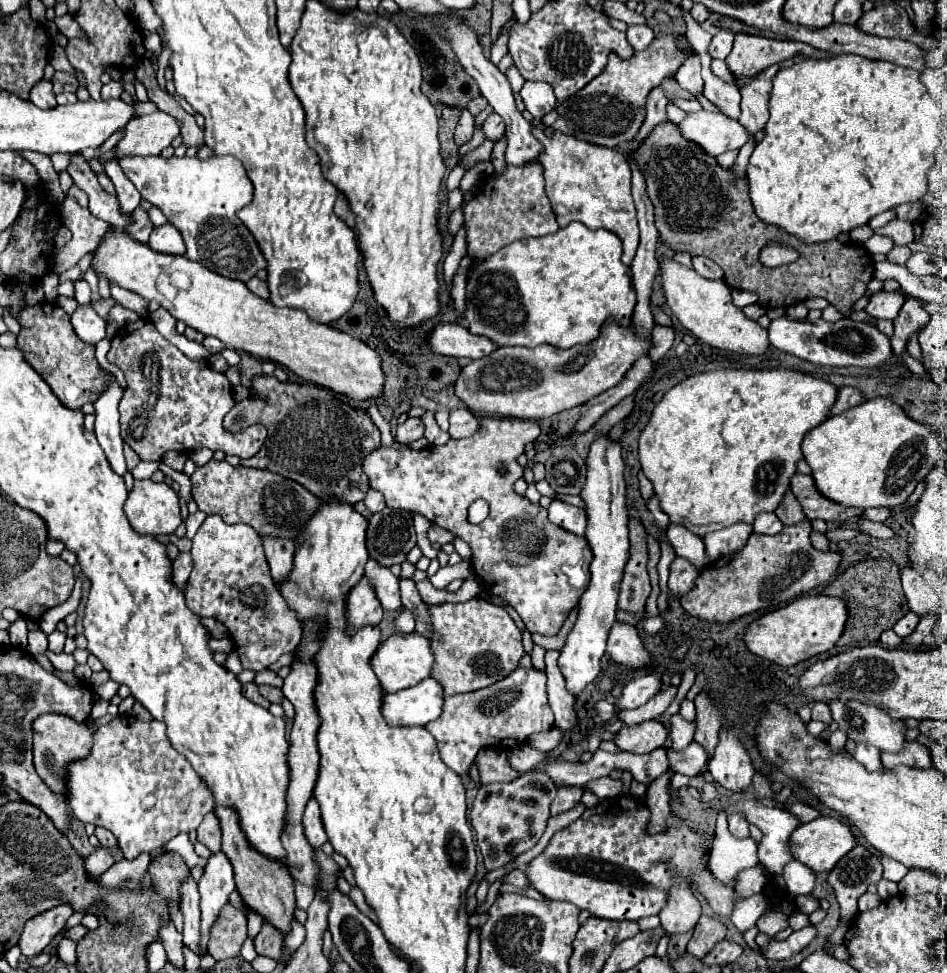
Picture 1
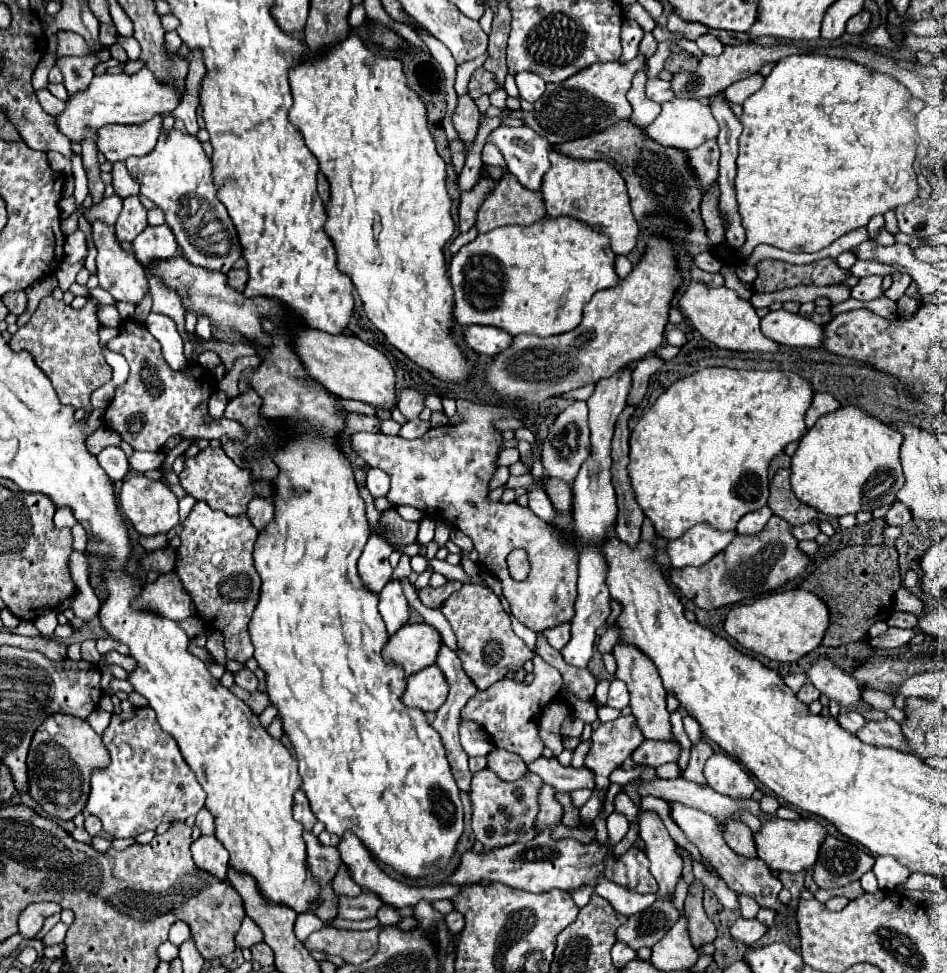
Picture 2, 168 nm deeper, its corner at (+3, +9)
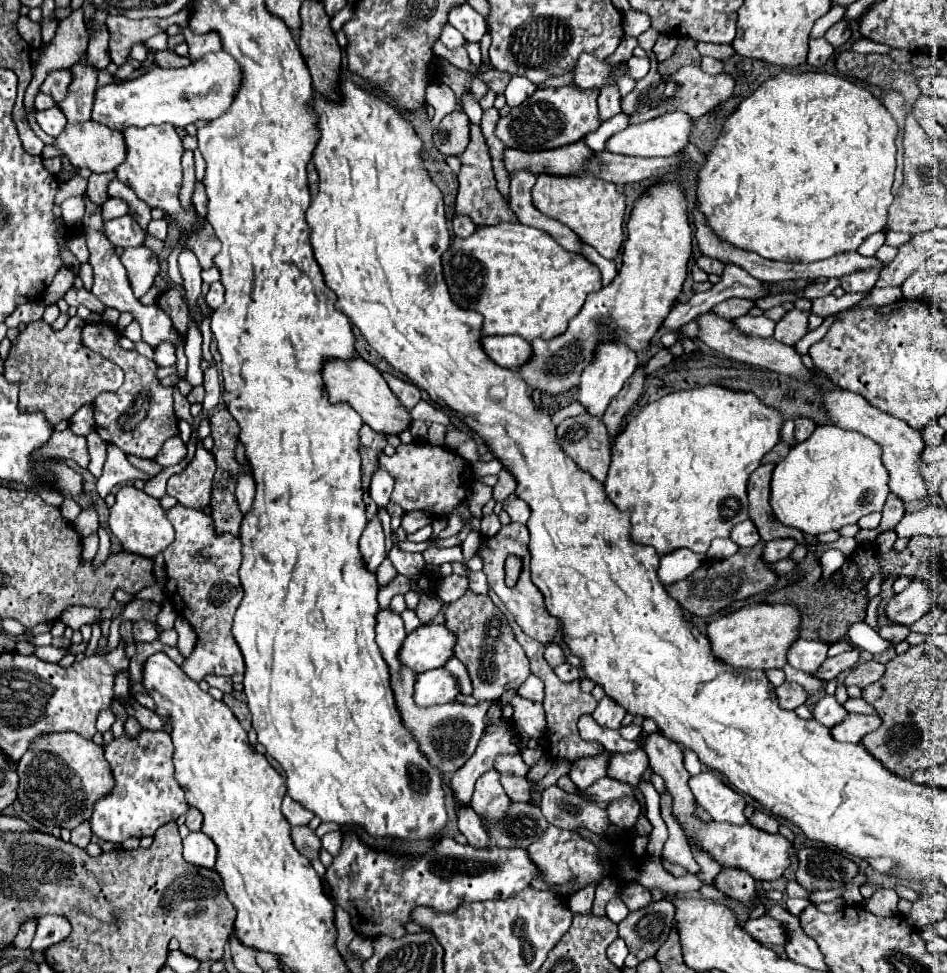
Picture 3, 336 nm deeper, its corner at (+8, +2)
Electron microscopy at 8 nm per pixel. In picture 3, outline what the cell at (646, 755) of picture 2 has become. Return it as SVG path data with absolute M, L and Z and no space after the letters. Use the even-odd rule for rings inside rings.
M636 749L634 753L618 753L618 755L610 757L608 771L606 771L608 777L612 777L616 781L624 781L634 789L635 798L640 803L644 815L646 815L645 799L639 790L638 783L640 783L640 777L646 767L648 767L646 753L642 749Z

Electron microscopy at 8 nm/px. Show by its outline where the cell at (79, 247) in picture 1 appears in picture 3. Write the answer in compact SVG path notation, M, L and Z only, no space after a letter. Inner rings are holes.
M108 199L108 201L102 205L102 217L104 217L104 221L122 217L122 215L126 215L126 213L128 213L128 205L126 205L126 201L122 201L122 199Z

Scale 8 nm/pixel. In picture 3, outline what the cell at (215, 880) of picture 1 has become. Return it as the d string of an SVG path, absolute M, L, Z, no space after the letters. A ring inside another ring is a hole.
M202 831L188 833L188 837L184 837L182 843L184 843L184 859L188 863L208 867L208 869L214 867L214 863L216 863L216 845L208 835L204 835Z

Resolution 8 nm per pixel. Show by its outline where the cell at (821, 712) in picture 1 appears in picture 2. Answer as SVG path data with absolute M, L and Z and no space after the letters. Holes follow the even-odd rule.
M807 682L807 684L797 692L797 698L799 698L801 702L805 702L805 704L811 704L811 702L819 700L819 696L821 696L821 692L815 690L815 686L811 686L809 682Z

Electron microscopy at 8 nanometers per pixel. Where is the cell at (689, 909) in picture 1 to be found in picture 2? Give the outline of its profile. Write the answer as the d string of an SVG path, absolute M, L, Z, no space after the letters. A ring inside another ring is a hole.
M643 812L643 830L639 832L647 848L647 858L651 862L651 874L659 884L659 898L669 900L675 896L677 882L681 880L683 860L677 852L677 844L669 836L663 820L655 812Z

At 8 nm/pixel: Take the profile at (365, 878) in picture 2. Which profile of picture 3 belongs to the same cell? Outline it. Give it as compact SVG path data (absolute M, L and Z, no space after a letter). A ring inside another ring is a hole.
M334 831L334 833L326 833L322 839L322 847L332 853L332 855L338 855L338 849L340 849L340 843L342 843L342 831Z

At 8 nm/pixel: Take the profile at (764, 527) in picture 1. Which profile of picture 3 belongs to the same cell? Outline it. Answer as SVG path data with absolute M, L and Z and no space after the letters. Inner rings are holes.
M750 519L744 521L744 523L740 523L740 525L736 525L736 527L732 529L730 539L732 539L734 543L738 543L740 547L754 547L754 545L760 541L758 531L754 529L754 523L752 523Z

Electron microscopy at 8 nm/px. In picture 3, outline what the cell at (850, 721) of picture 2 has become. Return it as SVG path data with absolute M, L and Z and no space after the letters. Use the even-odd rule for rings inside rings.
M824 695L824 697L814 705L812 715L814 715L814 719L820 721L822 725L834 727L838 721L842 721L842 717L846 715L846 709L844 709L842 705L838 705L838 701L836 701L834 695Z

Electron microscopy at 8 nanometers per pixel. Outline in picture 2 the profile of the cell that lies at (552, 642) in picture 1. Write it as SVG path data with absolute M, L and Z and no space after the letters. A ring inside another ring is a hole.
M559 624L555 628L549 628L549 630L543 630L543 636L547 638L547 642L555 648L555 650L561 650L567 642L569 642L569 624Z

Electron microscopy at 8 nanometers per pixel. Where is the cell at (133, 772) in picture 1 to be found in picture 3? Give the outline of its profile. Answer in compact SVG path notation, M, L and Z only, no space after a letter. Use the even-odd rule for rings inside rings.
M146 729L136 739L122 735L110 745L104 745L116 787L94 805L94 815L90 819L94 835L110 843L122 843L128 837L148 837L154 835L164 823L176 821L184 811L188 811L184 791L174 779L172 751L174 747L166 731L152 733Z

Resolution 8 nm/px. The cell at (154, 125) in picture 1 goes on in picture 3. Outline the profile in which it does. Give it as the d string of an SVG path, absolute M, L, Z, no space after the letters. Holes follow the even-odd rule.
M94 121L82 125L66 125L66 129L54 139L52 145L44 145L44 157L66 157L74 169L88 167L92 173L114 171L126 157L126 143L122 143L122 133L112 131Z

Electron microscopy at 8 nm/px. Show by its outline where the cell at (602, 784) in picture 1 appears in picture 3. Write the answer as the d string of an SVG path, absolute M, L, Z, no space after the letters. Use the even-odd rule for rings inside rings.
M508 753L498 755L494 763L496 763L496 771L498 771L500 775L518 775L518 777L526 777L526 773L528 773L528 769L530 769L516 753L512 753L512 755L508 755Z

